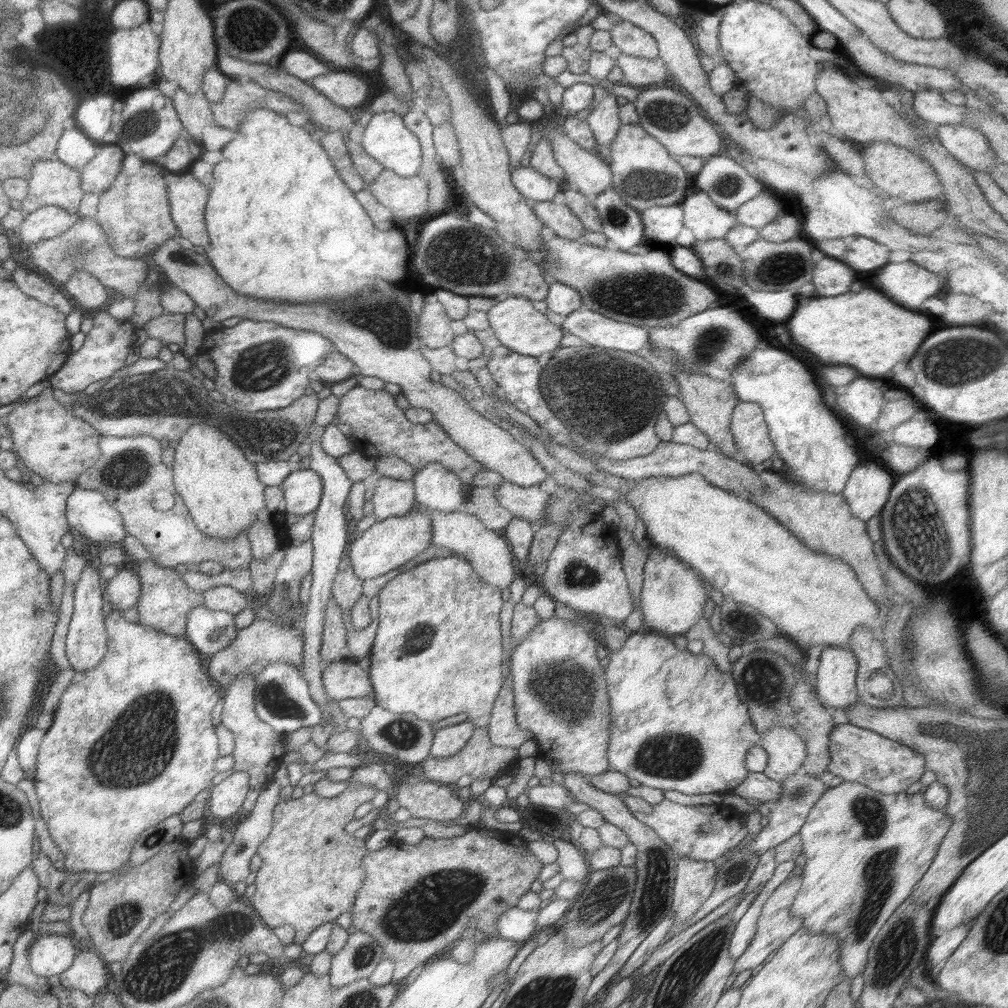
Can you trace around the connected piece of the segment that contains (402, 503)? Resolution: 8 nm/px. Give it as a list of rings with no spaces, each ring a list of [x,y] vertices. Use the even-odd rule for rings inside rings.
[[[379,478],[373,488],[373,516],[375,520],[387,520],[391,516],[407,516],[411,510],[417,510],[413,480],[391,480]]]

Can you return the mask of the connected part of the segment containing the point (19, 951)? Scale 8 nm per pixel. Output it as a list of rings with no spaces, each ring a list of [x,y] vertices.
[[[29,926],[25,928],[25,932],[15,940],[15,946],[13,946],[13,962],[9,966],[9,972],[7,972],[7,986],[13,986],[13,984],[21,984],[29,990],[35,990],[35,992],[49,992],[49,984],[47,984],[47,978],[41,978],[37,976],[33,970],[31,970],[31,962],[29,962],[29,946],[35,942],[35,930]]]

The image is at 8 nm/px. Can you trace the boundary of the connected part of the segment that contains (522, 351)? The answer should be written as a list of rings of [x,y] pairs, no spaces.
[[[511,296],[511,298],[505,298],[503,302],[497,302],[487,312],[487,320],[493,330],[493,338],[497,338],[503,346],[507,346],[509,352],[515,352],[519,356],[539,358],[545,352],[555,352],[563,338],[561,328],[551,324],[545,314],[541,314],[533,308],[533,302],[529,302],[521,296]]]

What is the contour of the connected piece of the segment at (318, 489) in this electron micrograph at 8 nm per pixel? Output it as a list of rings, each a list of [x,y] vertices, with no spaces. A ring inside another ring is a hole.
[[[295,468],[281,484],[285,496],[285,514],[305,516],[313,514],[321,502],[323,482],[315,470]]]

